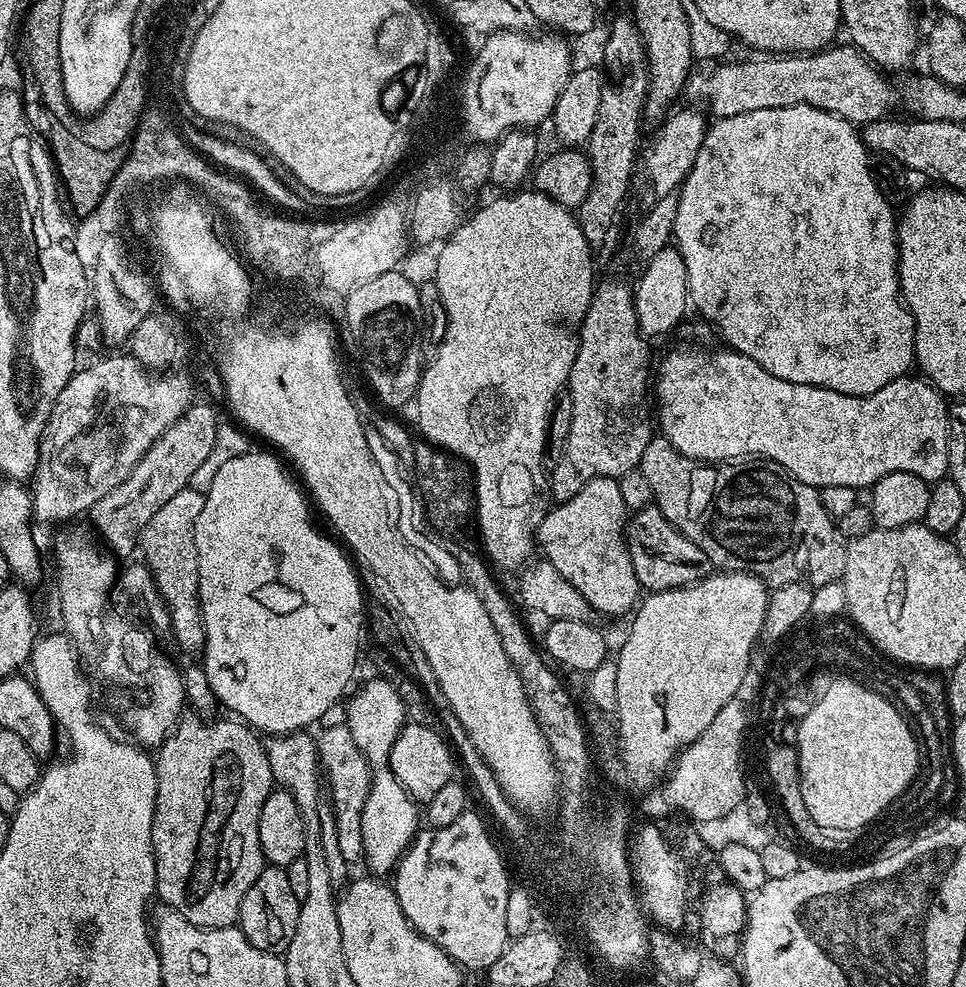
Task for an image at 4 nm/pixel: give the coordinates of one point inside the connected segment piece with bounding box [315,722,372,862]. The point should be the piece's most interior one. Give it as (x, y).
(348, 775)

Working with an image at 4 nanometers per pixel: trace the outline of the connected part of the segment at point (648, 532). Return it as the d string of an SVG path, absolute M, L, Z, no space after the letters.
M655 506L638 509L627 517L626 539L630 562L634 562L634 574L641 589L649 593L696 584L709 575L710 565L706 554L702 554L702 550L694 546L690 538L683 536Z

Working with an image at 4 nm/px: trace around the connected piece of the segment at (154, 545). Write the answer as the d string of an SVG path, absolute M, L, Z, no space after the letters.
M191 486L178 490L178 494L174 494L174 498L164 503L158 509L158 514L154 514L154 518L150 518L146 530L142 530L138 545L139 551L144 551L142 560L152 573L152 583L156 585L160 599L168 608L172 623L170 634L176 638L177 644L184 652L199 653L204 646L204 622L198 594L198 550L194 546L194 522L198 522L198 514L202 514L203 505L204 493L194 490Z

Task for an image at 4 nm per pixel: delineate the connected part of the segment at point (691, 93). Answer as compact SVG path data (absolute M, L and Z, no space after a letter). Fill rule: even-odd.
M851 43L836 47L811 54L768 54L741 64L720 62L713 72L693 71L684 85L683 95L689 96L693 105L712 111L716 118L805 104L863 126L891 113L888 111L896 104L896 88L888 81L891 79Z

